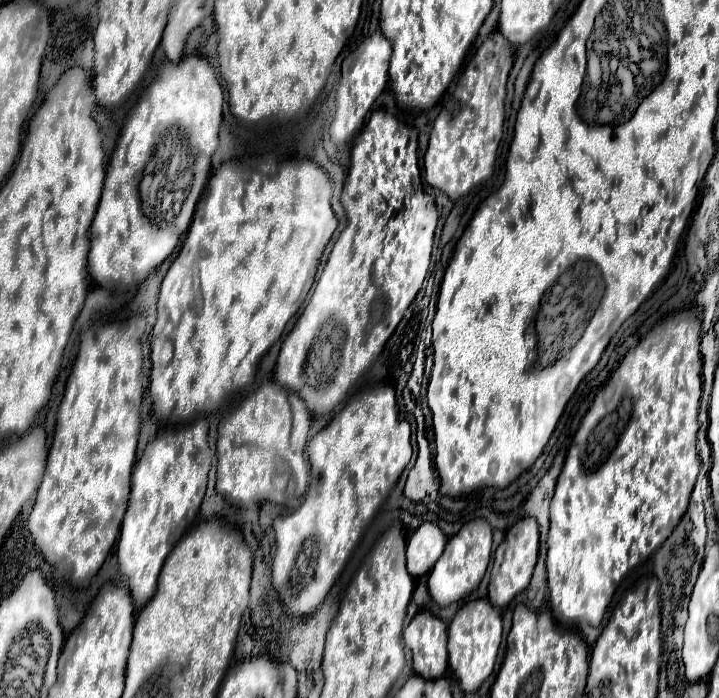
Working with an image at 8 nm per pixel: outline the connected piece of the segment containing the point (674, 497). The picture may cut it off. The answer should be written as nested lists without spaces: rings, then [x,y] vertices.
[[[681,311],[675,315],[669,315],[667,319],[663,319],[659,325],[655,325],[641,341],[635,349],[631,349],[625,359],[621,361],[621,365],[617,367],[617,371],[613,373],[613,395],[611,399],[603,405],[603,407],[589,407],[587,415],[583,417],[579,431],[567,451],[567,459],[563,465],[563,471],[559,475],[557,487],[555,487],[555,495],[551,499],[551,529],[547,535],[547,545],[549,545],[549,553],[547,553],[547,589],[549,589],[549,603],[553,609],[553,615],[557,621],[565,621],[565,623],[589,623],[589,625],[601,625],[603,615],[613,599],[615,593],[615,585],[617,581],[621,581],[629,569],[633,569],[637,563],[641,563],[643,559],[647,559],[655,549],[659,549],[659,545],[673,533],[673,529],[677,527],[677,523],[681,521],[683,513],[687,511],[689,505],[689,497],[699,473],[699,451],[697,451],[697,431],[699,431],[699,421],[697,421],[697,413],[699,413],[699,399],[701,399],[701,319],[697,311]]]

